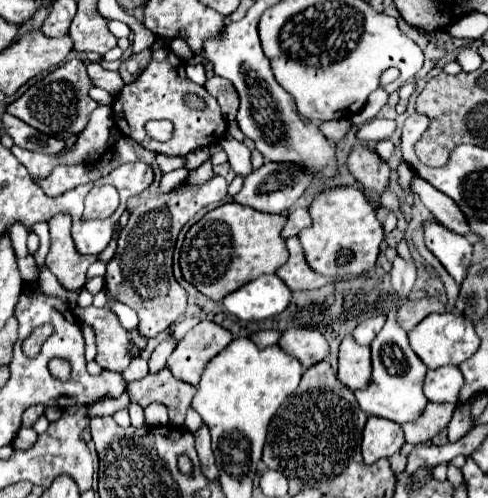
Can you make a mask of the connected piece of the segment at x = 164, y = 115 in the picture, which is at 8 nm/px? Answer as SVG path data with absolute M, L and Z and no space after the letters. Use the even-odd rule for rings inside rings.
M153 47L151 53L153 53L153 59L151 59L149 67L137 77L137 81L123 87L111 105L113 115L117 117L117 129L123 135L145 145L147 149L163 153L163 155L185 155L197 147L215 145L227 131L227 121L223 119L223 115L219 111L217 99L213 95L209 95L205 87L187 79L183 61L169 47ZM185 93L195 93L195 95L203 97L207 101L207 107L199 109L199 111L189 109L183 101ZM149 119L169 119L175 125L173 139L165 141L165 143L149 139L145 133L145 127L143 127Z

